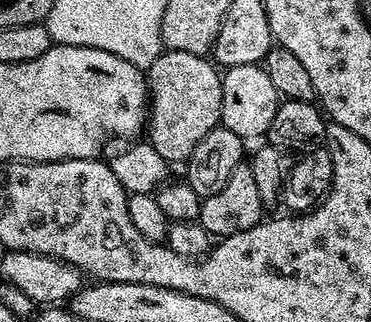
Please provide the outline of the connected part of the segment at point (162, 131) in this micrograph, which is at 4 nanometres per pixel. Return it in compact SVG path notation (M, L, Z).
M166 49L159 53L158 58L148 66L148 140L156 155L160 155L167 163L185 162L192 155L196 143L200 143L208 131L219 128L221 119L222 78L215 62L188 51Z

